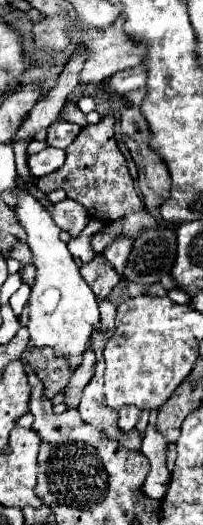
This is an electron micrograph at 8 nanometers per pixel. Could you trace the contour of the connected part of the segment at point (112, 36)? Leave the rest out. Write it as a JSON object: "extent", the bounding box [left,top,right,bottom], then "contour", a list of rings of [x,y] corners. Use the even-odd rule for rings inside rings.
{"extent":[78,17,144,85],"contour":[[[118,17],[110,27],[84,35],[88,59],[78,79],[82,85],[98,85],[116,71],[138,67],[144,57],[144,47],[132,43],[124,31],[124,17]]]}

